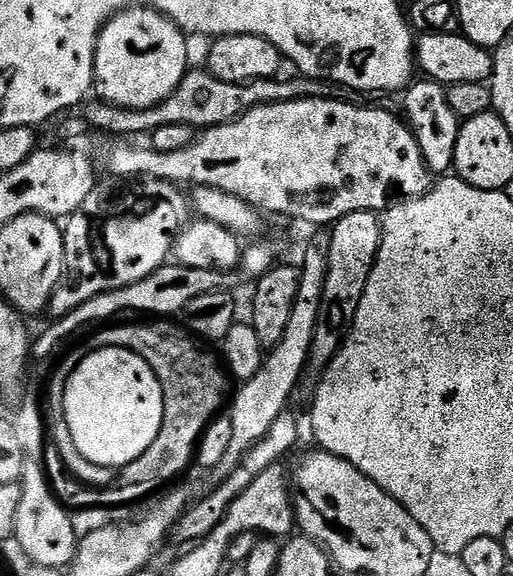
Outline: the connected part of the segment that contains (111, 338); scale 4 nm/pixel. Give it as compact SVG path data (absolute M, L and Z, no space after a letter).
M141 322L145 323L129 323L126 327L113 327L117 325L109 325L104 329L98 330L96 332L97 351L101 351L105 347L122 347L128 351L134 351L139 357L143 357L143 361L147 361L147 365L151 365L151 369L163 389L165 411L171 411L171 405L173 405L173 407L179 405L179 407L181 407L179 411L183 413L183 417L185 417L185 413L201 413L201 421L212 423L214 419L222 414L223 408L227 403L227 396L230 394L229 383L231 384L231 379L227 374L226 368L223 366L222 360L218 358L218 356L216 359L215 356L208 355L208 353L200 347L202 344L198 342L192 334L184 333L185 335L181 335L182 328L180 326L177 326L178 328L172 327L172 325L169 324L172 322Z

